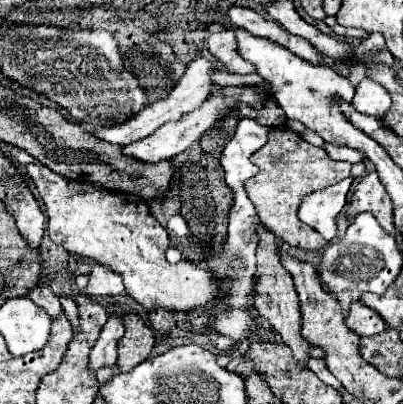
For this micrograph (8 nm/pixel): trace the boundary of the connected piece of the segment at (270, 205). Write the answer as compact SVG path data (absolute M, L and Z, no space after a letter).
M285 124L277 126L269 132L267 144L251 156L251 162L255 166L259 166L259 172L245 182L245 190L247 190L249 200L255 204L261 222L277 238L281 238L283 242L287 242L293 248L323 250L329 242L317 230L309 228L307 224L303 224L297 218L297 208L299 208L303 196L307 196L319 188L337 184L339 180L347 178L351 174L351 164L331 160L325 154L325 150L309 144L307 140L303 140L297 132L293 132Z

